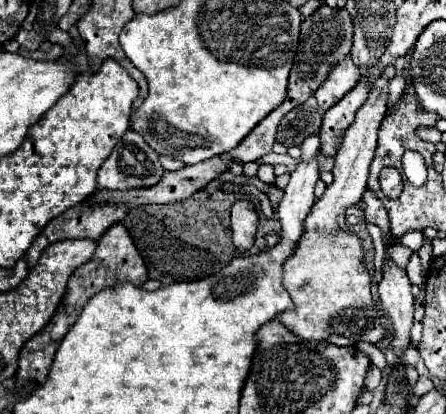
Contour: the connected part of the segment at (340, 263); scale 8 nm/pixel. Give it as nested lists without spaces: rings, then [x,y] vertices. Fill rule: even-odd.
[[[381,76],[343,136],[341,148],[335,156],[333,184],[313,204],[311,214],[305,218],[303,238],[283,264],[283,286],[295,308],[281,312],[277,320],[303,340],[325,340],[335,346],[353,346],[355,342],[375,344],[387,334],[381,310],[371,296],[371,278],[361,264],[361,240],[351,234],[345,224],[345,210],[357,204],[367,188],[369,164],[377,146],[377,130],[387,114],[387,92],[389,80]]]

